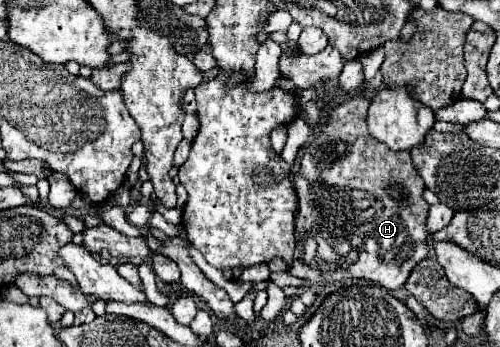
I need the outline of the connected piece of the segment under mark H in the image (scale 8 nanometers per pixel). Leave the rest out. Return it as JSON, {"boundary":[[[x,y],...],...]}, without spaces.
{"boundary":[[[365,97],[341,103],[331,111],[327,127],[303,149],[301,167],[293,181],[299,197],[299,213],[295,225],[295,265],[289,273],[311,283],[333,283],[343,277],[365,279],[395,291],[405,285],[411,269],[429,255],[425,225],[429,203],[423,199],[425,185],[413,167],[409,151],[391,151],[369,135],[365,121],[367,107],[369,99]]]}

